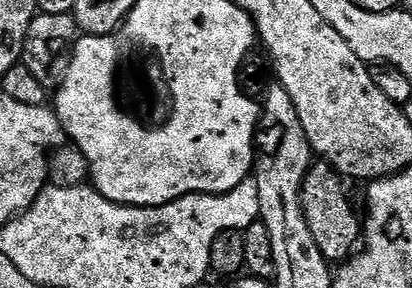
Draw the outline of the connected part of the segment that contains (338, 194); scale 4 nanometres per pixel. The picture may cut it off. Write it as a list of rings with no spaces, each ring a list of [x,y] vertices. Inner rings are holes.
[[[315,161],[310,170],[306,173],[306,179],[302,185],[302,211],[308,224],[308,232],[312,232],[312,240],[316,240],[316,248],[325,256],[327,263],[341,264],[355,253],[357,242],[360,240],[360,218],[354,215],[350,207],[350,198],[346,195],[347,183],[341,174],[330,165],[329,162]]]

